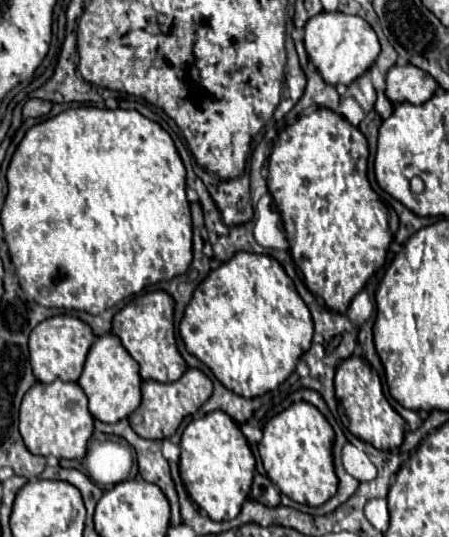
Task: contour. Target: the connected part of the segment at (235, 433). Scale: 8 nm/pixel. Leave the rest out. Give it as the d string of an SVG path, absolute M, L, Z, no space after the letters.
M215 410L189 422L179 446L179 472L191 500L205 510L211 520L233 520L249 494L255 470L255 458L239 426L225 412Z

